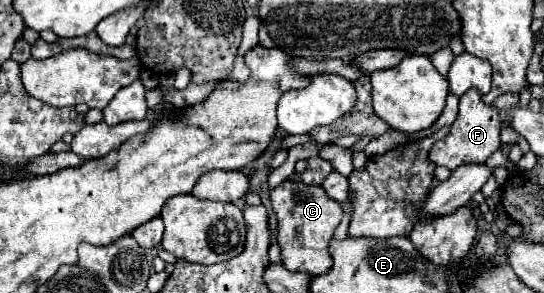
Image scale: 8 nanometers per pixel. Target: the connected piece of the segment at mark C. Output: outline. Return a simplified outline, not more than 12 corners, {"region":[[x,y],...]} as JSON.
{"region":[[321,186],[271,190],[283,264],[321,276],[343,208]]}

